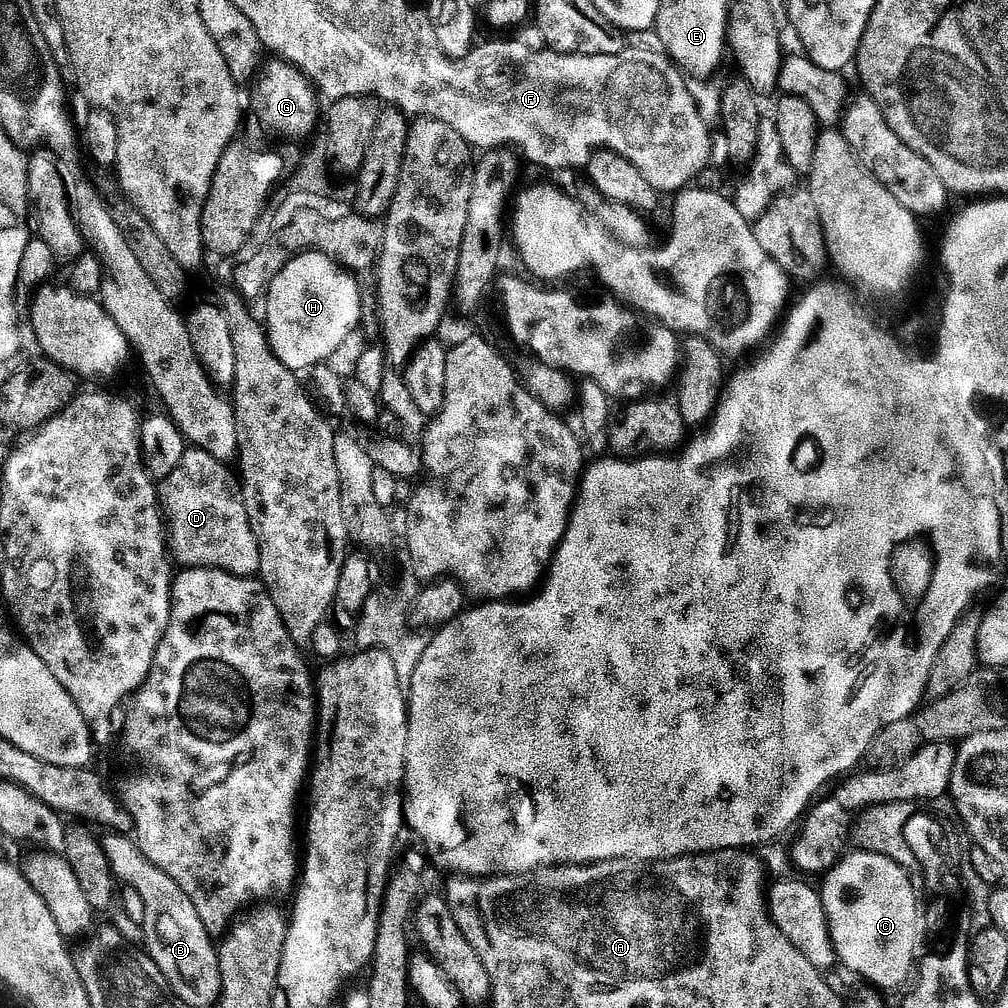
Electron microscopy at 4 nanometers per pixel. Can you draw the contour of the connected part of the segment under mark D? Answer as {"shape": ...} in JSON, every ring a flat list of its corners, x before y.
{"shape":[[192,450,185,455,180,468,166,482,168,497,164,500,166,532,170,537,170,552,177,565,188,570,215,570,229,572,232,576,252,578,260,570,260,538,254,527,254,516,248,513,248,504,240,493,240,484,223,460,215,460,210,454]]}

